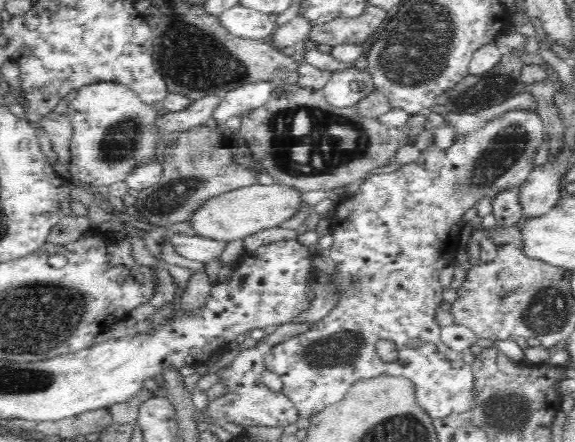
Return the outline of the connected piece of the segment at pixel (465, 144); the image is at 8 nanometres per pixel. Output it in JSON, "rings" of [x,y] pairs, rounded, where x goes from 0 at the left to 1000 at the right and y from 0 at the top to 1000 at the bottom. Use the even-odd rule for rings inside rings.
{"rings":[[[917,240],[915,244],[885,244],[873,251],[861,265],[849,269],[835,290],[816,294],[810,299],[798,299],[791,324],[781,337],[763,337],[753,328],[732,344],[725,364],[701,371],[687,387],[677,391],[649,391],[649,385],[638,389],[623,416],[616,416],[607,437],[600,446],[586,455],[581,480],[576,484],[577,532],[581,534],[581,552],[576,563],[567,572],[576,586],[586,595],[590,618],[579,622],[586,638],[597,643],[602,667],[598,676],[586,690],[579,706],[570,708],[562,722],[548,729],[534,751],[523,758],[510,760],[492,776],[483,776],[459,803],[463,817],[463,833],[485,848],[492,873],[490,880],[503,898],[508,898],[510,910],[520,923],[523,943],[544,943],[553,937],[562,923],[576,916],[579,910],[593,903],[612,867],[624,857],[638,857],[638,853],[652,853],[652,848],[697,848],[722,864],[722,882],[725,882],[725,905],[729,914],[750,937],[751,946],[772,946],[788,937],[805,937],[823,930],[833,912],[833,882],[830,882],[830,864],[821,839],[821,833],[803,814],[803,799],[795,799],[777,790],[765,769],[765,740],[755,729],[755,717],[760,704],[774,692],[770,679],[770,656],[763,638],[763,624],[770,609],[790,593],[790,577],[798,561],[798,532],[805,516],[803,486],[840,443],[856,446],[861,434],[885,416],[903,416],[917,400],[920,385],[930,369],[930,353],[934,337],[943,324],[944,301],[948,296],[946,274],[941,262],[932,253],[932,244]],[[713,765],[729,765],[734,771],[732,785],[710,785],[704,776]],[[659,767],[675,767],[687,776],[692,792],[692,810],[670,821],[661,814],[652,796],[652,778]]]}

